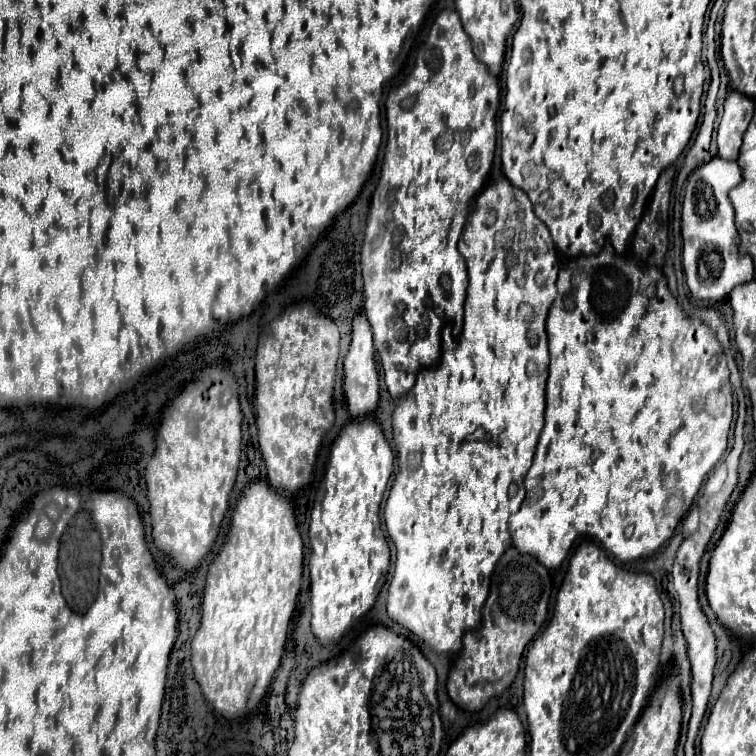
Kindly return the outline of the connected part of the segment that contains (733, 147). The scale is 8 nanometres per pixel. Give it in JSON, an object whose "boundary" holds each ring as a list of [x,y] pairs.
{"boundary":[[[731,92],[725,100],[725,112],[717,130],[717,156],[723,160],[737,160],[743,134],[753,118],[755,100]]]}

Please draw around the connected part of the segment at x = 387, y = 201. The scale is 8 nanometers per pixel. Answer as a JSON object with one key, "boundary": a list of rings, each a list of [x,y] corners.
{"boundary":[[[443,10],[437,16],[435,24],[431,26],[427,42],[421,46],[421,50],[417,54],[413,72],[407,76],[407,80],[403,84],[399,84],[397,88],[391,88],[391,92],[385,100],[385,110],[387,110],[385,160],[383,160],[383,170],[381,170],[379,184],[377,184],[377,188],[373,192],[373,198],[371,198],[371,210],[369,210],[365,240],[363,240],[363,250],[361,250],[361,268],[363,268],[363,282],[365,282],[365,286],[363,286],[363,300],[365,300],[363,302],[363,312],[365,312],[365,316],[371,324],[375,352],[381,358],[381,366],[383,366],[383,372],[385,372],[385,384],[387,384],[393,398],[403,398],[409,392],[409,388],[413,388],[415,376],[417,376],[419,370],[439,364],[439,360],[441,360],[441,332],[443,332],[445,326],[453,328],[453,336],[459,336],[461,330],[463,330],[463,302],[465,302],[465,294],[467,294],[467,266],[465,266],[465,258],[461,258],[461,252],[457,250],[457,240],[459,240],[459,236],[463,232],[463,226],[469,218],[471,204],[481,194],[481,190],[485,188],[489,170],[493,166],[497,108],[499,108],[499,82],[497,82],[497,78],[491,76],[485,66],[479,66],[479,62],[473,54],[473,48],[471,48],[471,40],[463,30],[457,12],[455,10]]]}

